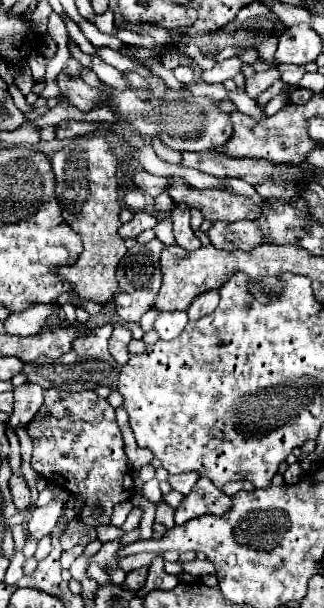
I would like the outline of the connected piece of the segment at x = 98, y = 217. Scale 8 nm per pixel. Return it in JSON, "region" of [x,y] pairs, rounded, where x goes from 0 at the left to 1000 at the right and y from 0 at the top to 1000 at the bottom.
{"region":[[[235,225],[198,235],[198,242],[185,248],[167,252],[160,258],[160,278],[167,278],[167,291],[173,291],[173,327],[185,334],[191,344],[191,357],[198,363],[253,390],[253,416],[241,423],[241,429],[228,436],[204,436],[179,442],[179,456],[191,456],[191,462],[222,469],[222,482],[235,482],[247,492],[265,495],[290,495],[290,498],[333,498],[346,492],[346,485],[364,475],[364,462],[358,462],[358,439],[370,433],[370,426],[389,416],[383,396],[364,387],[370,377],[370,311],[358,301],[358,258],[340,248],[340,238],[321,225]]]}

